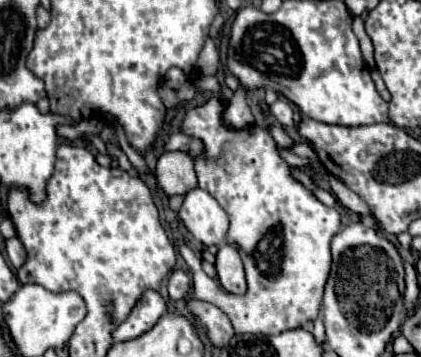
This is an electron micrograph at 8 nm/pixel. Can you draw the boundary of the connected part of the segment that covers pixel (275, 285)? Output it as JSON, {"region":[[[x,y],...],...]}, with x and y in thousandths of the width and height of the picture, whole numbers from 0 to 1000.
{"region":[[[501,269],[482,291],[439,314],[430,342],[430,370],[482,398],[482,426],[458,443],[463,482],[473,499],[473,527],[487,532],[525,571],[544,599],[544,683],[563,683],[582,768],[587,768],[587,824],[553,829],[534,846],[511,846],[544,891],[563,936],[606,936],[606,941],[653,941],[691,919],[710,919],[734,896],[758,885],[758,857],[767,835],[767,801],[786,756],[786,667],[805,655],[810,616],[796,583],[777,583],[748,555],[748,543],[701,504],[691,465],[663,431],[663,409],[648,381],[601,347],[596,359],[539,359],[530,342],[534,286],[525,269]]]}

